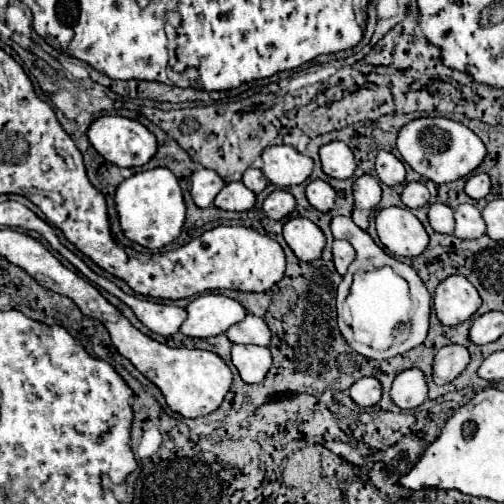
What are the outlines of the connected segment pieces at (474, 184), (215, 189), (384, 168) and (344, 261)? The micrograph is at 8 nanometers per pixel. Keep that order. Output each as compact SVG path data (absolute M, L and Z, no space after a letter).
M473 174L467 180L467 184L465 184L465 192L471 198L475 198L475 200L485 198L491 192L491 180L489 180L489 176L487 174Z
M197 168L191 176L191 196L199 208L209 208L223 186L225 180L209 168Z
M381 150L375 160L377 176L387 186L401 186L405 182L405 166L399 158L395 158L391 152Z
M335 240L333 242L333 262L335 262L335 268L341 276L345 276L353 258L355 258L355 250L347 240Z

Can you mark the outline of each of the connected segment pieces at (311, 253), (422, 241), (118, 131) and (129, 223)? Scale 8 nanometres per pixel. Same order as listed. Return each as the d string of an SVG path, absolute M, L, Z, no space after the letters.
M289 218L283 226L283 238L299 260L317 260L325 248L323 230L309 218Z
M399 206L377 212L377 234L391 254L405 258L419 256L429 244L429 234L417 216Z
M101 116L89 128L89 140L95 150L109 162L125 168L139 168L147 164L157 152L157 138L141 122L123 116Z
M153 168L123 180L115 192L115 204L125 236L145 248L163 248L171 244L185 222L185 200L179 178L169 168Z

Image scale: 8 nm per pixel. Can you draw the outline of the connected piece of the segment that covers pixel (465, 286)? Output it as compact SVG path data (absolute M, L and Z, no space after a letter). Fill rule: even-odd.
M449 276L435 290L435 314L441 324L457 326L469 320L481 306L479 292L465 276Z

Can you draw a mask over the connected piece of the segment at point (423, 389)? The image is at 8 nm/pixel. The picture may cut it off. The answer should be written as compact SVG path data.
M409 368L409 370L401 372L393 380L391 398L403 410L421 406L427 400L427 382L425 382L423 372L419 368Z

